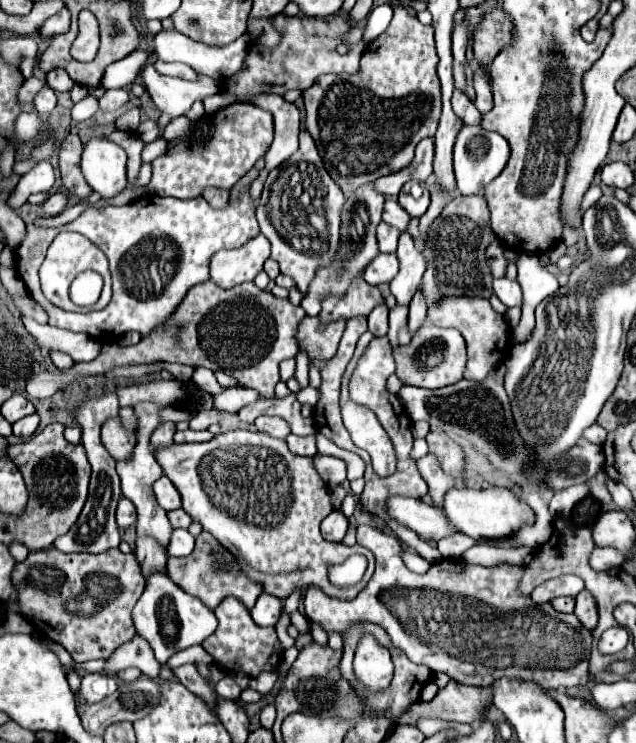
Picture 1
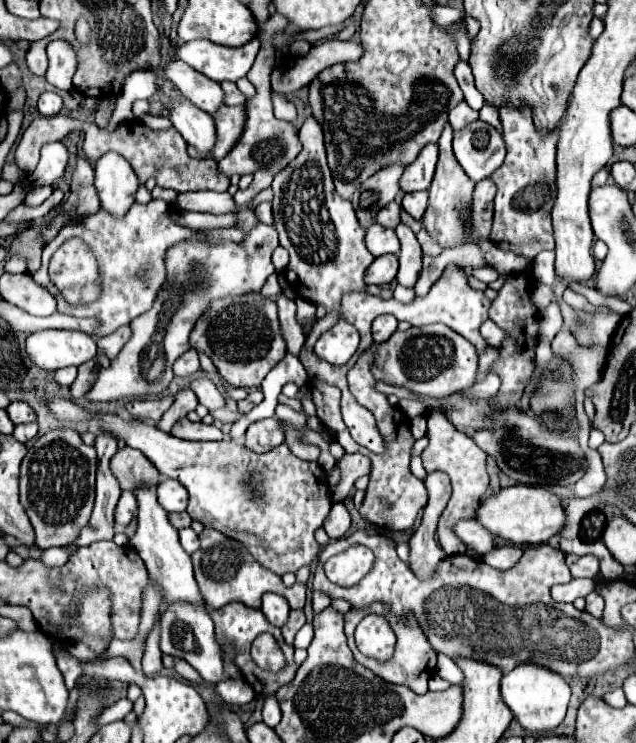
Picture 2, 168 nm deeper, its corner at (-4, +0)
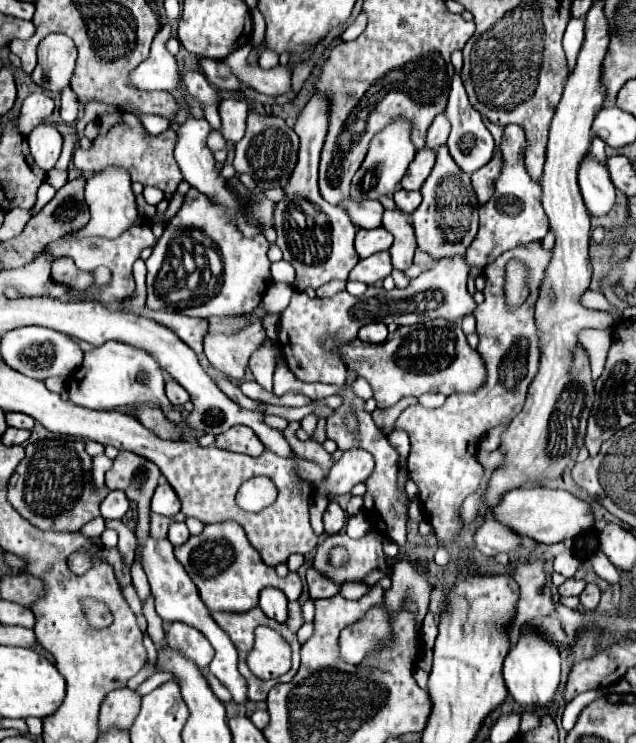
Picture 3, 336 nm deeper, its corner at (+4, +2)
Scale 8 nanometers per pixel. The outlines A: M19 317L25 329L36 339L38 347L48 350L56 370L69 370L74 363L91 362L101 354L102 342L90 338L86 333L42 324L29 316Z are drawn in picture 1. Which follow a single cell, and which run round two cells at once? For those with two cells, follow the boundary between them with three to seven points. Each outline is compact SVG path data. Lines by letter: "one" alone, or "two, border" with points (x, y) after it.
A: two, border (49, 352), (52, 349), (60, 350), (67, 353), (74, 362)

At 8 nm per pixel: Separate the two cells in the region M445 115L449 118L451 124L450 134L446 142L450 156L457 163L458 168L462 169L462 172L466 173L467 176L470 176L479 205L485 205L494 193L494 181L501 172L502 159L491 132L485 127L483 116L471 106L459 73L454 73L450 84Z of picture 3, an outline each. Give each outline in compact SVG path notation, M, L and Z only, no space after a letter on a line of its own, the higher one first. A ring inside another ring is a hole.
M454 73L450 84L445 115L449 118L451 124L450 134L446 142L450 156L457 163L458 168L462 169L462 172L466 173L467 176L471 176L481 167L488 165L497 148L491 132L485 127L483 116L471 106L459 73Z
M495 151L488 165L481 167L470 176L470 181L480 206L485 205L486 201L489 201L489 198L493 195L494 181L498 178L501 167L502 159L499 152Z

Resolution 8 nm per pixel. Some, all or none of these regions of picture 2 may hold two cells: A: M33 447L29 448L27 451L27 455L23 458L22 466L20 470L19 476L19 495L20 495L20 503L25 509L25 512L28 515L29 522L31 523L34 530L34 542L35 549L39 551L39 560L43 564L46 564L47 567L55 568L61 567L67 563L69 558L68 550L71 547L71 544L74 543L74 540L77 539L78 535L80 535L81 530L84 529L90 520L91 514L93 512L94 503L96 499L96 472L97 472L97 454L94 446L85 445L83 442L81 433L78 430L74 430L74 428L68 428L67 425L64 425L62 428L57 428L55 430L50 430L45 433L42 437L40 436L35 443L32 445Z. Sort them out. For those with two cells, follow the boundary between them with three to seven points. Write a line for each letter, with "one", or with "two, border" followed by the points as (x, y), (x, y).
A: two, border (68, 547), (65, 545), (50, 546), (39, 551)

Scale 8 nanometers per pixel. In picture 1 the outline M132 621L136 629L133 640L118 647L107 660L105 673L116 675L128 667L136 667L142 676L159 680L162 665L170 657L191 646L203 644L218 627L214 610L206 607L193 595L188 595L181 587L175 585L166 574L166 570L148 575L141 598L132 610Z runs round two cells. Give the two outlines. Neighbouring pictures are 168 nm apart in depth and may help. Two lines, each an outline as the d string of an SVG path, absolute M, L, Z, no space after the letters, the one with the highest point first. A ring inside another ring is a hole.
M166 570L148 575L141 598L132 610L132 621L136 634L149 644L161 666L167 664L175 653L203 644L218 627L214 610L206 607L198 597L188 595L181 587L175 585L166 574Z
M134 635L133 640L118 647L107 660L105 673L116 675L118 671L136 667L142 671L142 676L159 680L162 666L155 659L153 650L140 635Z

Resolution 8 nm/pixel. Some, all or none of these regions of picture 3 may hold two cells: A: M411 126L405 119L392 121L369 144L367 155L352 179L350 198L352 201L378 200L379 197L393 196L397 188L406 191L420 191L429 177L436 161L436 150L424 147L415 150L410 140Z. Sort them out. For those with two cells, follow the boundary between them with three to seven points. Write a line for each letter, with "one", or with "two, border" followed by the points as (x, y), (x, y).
A: two, border (417, 150), (399, 182), (400, 187)

